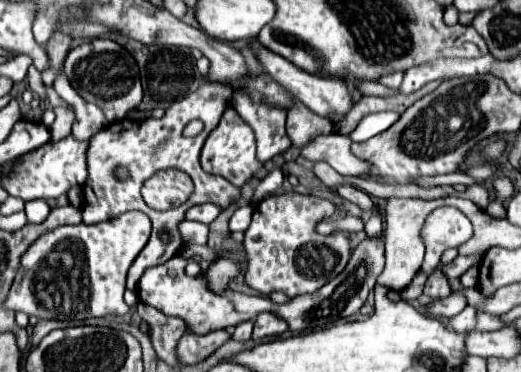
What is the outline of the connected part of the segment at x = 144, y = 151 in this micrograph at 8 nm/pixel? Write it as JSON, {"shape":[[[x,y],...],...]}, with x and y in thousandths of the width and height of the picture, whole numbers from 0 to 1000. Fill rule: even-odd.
{"shape":[[[390,220],[374,247],[367,247],[363,258],[355,258],[351,269],[332,274],[321,296],[317,312],[305,323],[282,317],[282,323],[232,323],[232,328],[217,328],[209,339],[202,339],[202,349],[186,355],[175,376],[171,376],[171,403],[167,403],[167,446],[171,446],[171,473],[167,489],[159,495],[159,597],[163,602],[186,602],[221,581],[240,575],[244,565],[271,565],[278,570],[290,597],[294,597],[294,624],[286,651],[278,656],[278,672],[271,677],[271,688],[259,694],[255,715],[248,720],[242,777],[259,780],[267,761],[271,737],[278,731],[278,715],[301,715],[301,710],[317,710],[324,694],[340,688],[340,677],[351,661],[347,629],[344,629],[344,597],[355,591],[355,570],[359,559],[374,554],[374,548],[417,548],[424,565],[436,565],[459,527],[463,527],[463,505],[447,500],[440,484],[424,478],[424,473],[409,473],[397,468],[386,441],[382,441],[382,409],[386,392],[393,382],[393,371],[401,366],[401,355],[420,333],[428,296],[436,290],[443,269],[443,242],[440,231],[417,231],[417,220]],[[367,323],[386,323],[390,328],[390,349],[386,360],[370,366],[370,371],[355,371],[351,349]],[[228,446],[244,446],[248,452],[248,478],[244,484],[225,484],[221,478],[221,452]],[[313,452],[347,452],[355,462],[363,462],[363,473],[374,489],[374,516],[370,527],[347,548],[344,559],[321,565],[321,570],[301,570],[290,565],[278,538],[271,532],[271,500],[282,478],[290,478],[298,462],[313,457]],[[321,613],[328,624],[328,651],[317,656],[305,645],[305,624]]]}

